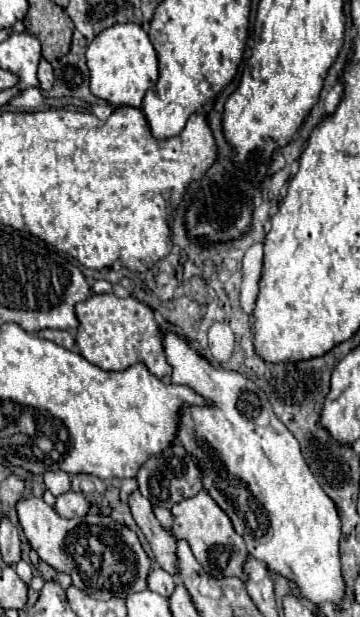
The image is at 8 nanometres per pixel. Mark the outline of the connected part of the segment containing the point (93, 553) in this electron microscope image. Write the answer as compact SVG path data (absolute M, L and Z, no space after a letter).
M36 496L20 498L16 502L16 514L26 540L32 544L40 560L50 564L56 572L70 574L72 582L90 596L126 598L132 592L146 590L146 576L152 562L142 550L138 536L114 518L96 514L66 520Z

